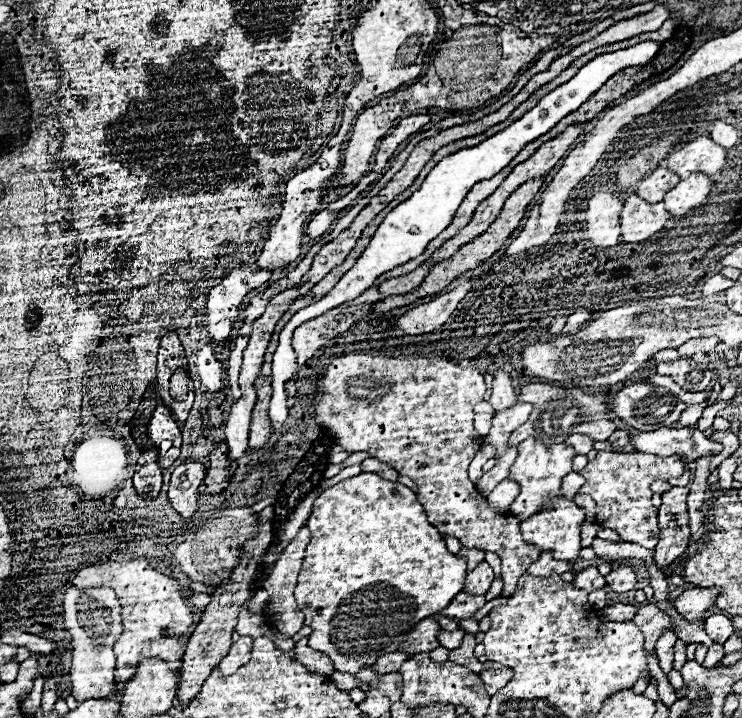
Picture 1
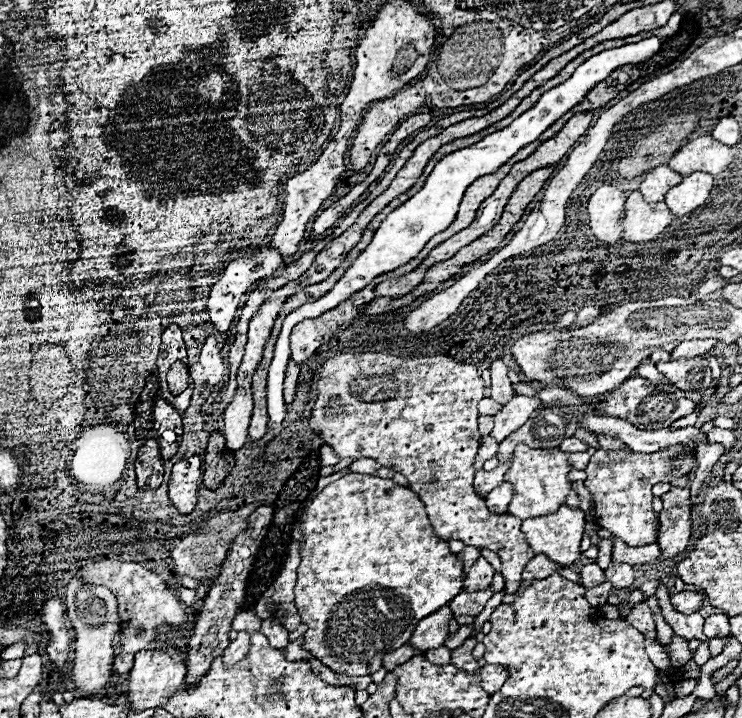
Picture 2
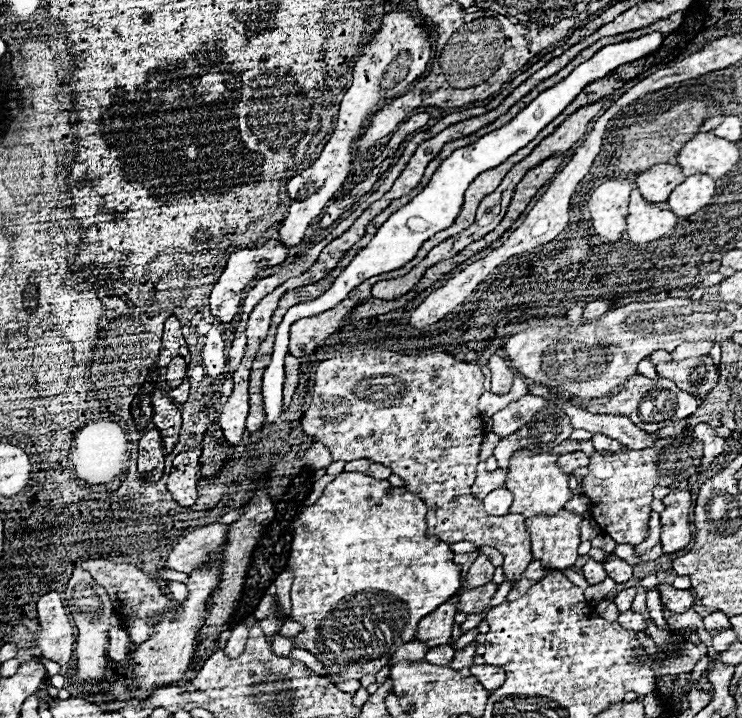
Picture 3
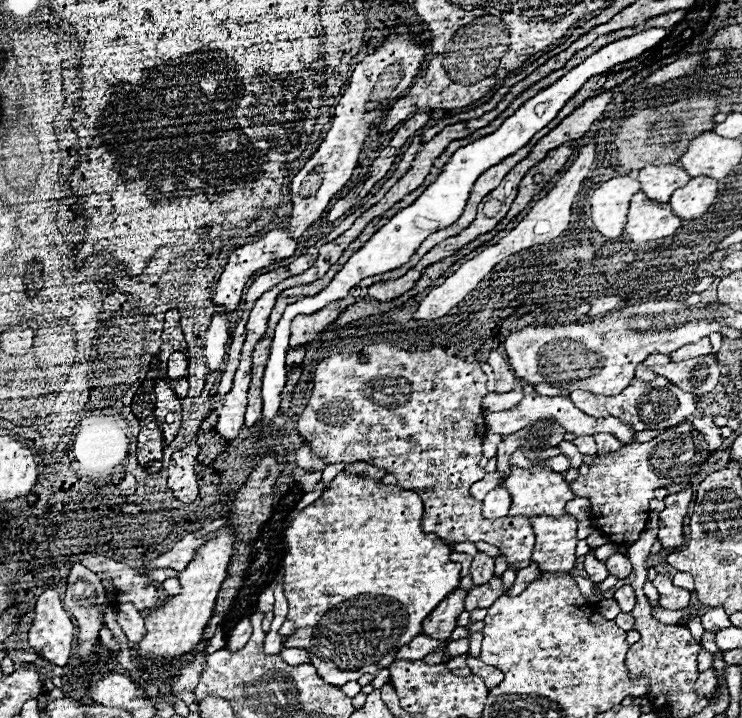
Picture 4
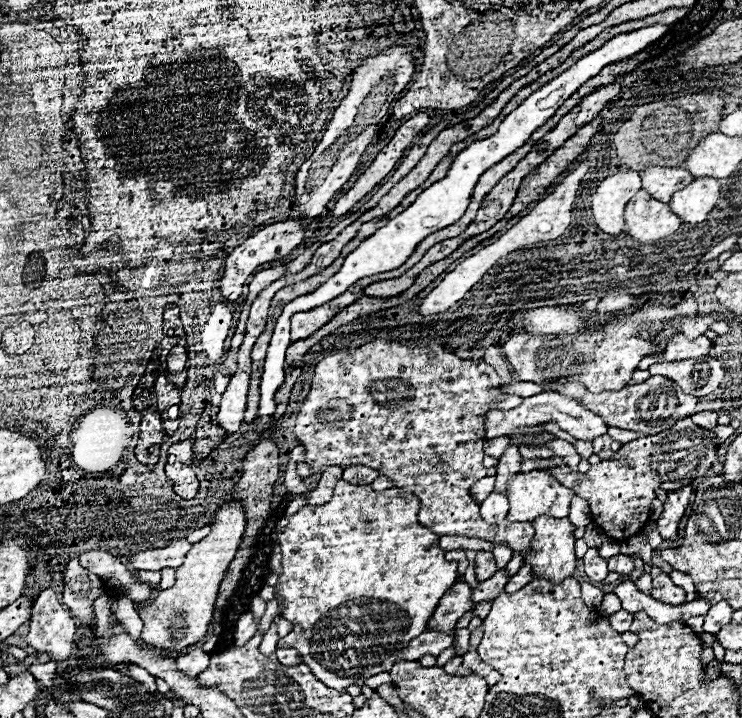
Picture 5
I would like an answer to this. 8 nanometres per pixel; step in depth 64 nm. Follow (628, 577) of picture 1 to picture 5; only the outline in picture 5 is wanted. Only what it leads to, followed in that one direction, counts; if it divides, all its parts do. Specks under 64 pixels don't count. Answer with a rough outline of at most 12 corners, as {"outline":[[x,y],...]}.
{"outline":[[616,554],[608,560],[608,568],[628,576],[634,570],[634,558]]}

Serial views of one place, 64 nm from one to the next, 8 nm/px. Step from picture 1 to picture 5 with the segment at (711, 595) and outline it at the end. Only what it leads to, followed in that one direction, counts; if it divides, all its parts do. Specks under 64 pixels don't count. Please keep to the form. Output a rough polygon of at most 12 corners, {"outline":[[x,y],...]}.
{"outline":[[652,566],[650,596],[670,606],[684,604],[686,592]]}

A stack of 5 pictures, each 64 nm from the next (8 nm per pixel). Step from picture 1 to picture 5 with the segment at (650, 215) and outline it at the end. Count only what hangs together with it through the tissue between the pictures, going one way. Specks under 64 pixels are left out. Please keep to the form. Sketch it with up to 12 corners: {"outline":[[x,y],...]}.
{"outline":[[646,190],[626,204],[632,244],[664,240],[682,226],[668,204]]}

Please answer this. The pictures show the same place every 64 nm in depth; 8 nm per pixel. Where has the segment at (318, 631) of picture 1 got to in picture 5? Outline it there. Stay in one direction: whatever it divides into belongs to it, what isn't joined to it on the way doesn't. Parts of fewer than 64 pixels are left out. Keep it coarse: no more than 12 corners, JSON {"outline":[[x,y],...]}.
{"outline":[[338,480],[274,592],[326,686],[390,672],[458,582],[418,498]]}

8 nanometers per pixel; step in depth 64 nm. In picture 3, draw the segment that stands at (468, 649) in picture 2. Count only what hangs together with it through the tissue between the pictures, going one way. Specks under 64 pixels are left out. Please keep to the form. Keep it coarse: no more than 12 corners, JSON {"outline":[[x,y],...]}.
{"outline":[[474,644],[454,654],[450,668],[468,672],[474,656]]}

